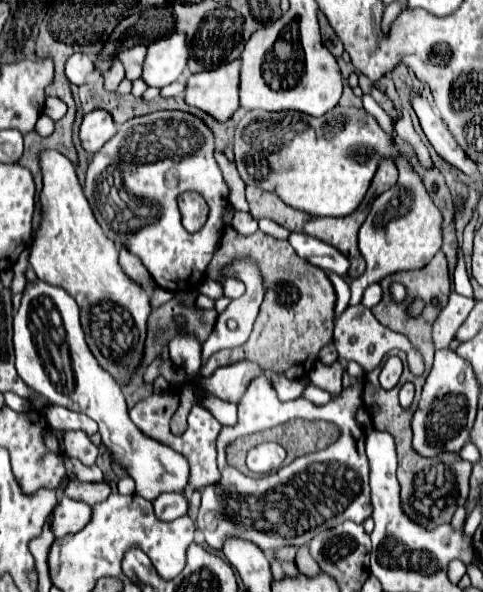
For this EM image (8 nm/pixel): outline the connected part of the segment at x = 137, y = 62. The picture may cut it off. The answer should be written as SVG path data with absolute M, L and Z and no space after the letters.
M133 46L127 48L125 52L119 52L115 58L125 66L125 78L127 80L137 80L143 70L143 58L145 58L145 46Z

